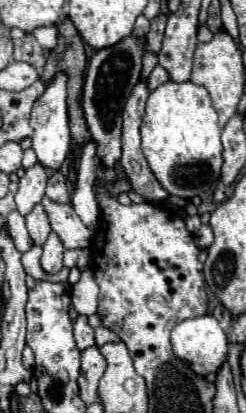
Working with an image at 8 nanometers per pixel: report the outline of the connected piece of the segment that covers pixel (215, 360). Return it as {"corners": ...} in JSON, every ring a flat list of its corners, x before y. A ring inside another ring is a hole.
{"corners":[[202,315,180,321,172,329,172,347,176,357,186,361,194,373,206,377,226,361,228,337,212,315]]}

